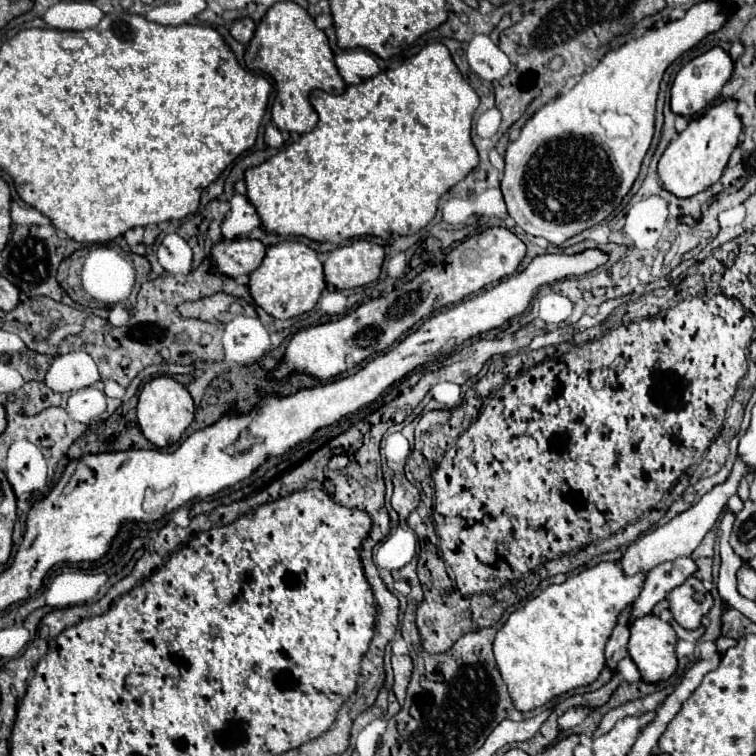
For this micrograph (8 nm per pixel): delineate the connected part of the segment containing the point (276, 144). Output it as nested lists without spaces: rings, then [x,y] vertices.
[[[270,122],[268,126],[266,126],[266,132],[264,132],[264,142],[270,146],[270,148],[280,148],[282,146],[282,134],[280,134],[280,130]]]

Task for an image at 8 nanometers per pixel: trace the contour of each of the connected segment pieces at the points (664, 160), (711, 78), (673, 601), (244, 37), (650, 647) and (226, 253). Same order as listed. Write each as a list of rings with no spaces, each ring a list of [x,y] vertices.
[[[722,100],[720,104],[710,106],[702,118],[692,118],[688,128],[668,144],[658,162],[658,176],[668,192],[676,194],[678,198],[688,198],[720,180],[744,128],[742,118],[736,114],[736,104],[736,100]]]
[[[714,46],[708,52],[696,56],[694,60],[690,60],[676,76],[672,90],[670,90],[670,106],[674,114],[680,116],[694,116],[698,112],[702,112],[708,104],[712,104],[718,96],[722,86],[730,80],[732,76],[732,68],[734,68],[734,60],[730,58],[728,52],[724,52],[722,48]]]
[[[690,576],[684,584],[680,584],[668,594],[668,602],[674,620],[682,628],[694,630],[700,626],[702,616],[710,610],[714,600],[712,594],[704,588],[704,584],[698,578]]]
[[[240,18],[240,20],[236,20],[236,22],[232,24],[230,34],[232,34],[240,44],[248,44],[250,38],[252,38],[252,34],[254,34],[254,28],[256,28],[254,20],[250,20],[250,18]]]
[[[654,614],[632,622],[628,654],[636,662],[644,682],[656,684],[676,672],[676,642],[678,638],[672,626]]]
[[[222,240],[214,244],[212,252],[212,274],[224,274],[230,278],[238,278],[242,274],[254,272],[264,256],[264,244],[258,240]]]

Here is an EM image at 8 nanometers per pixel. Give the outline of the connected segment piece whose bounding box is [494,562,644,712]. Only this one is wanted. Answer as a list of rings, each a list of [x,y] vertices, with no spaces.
[[[600,562],[568,578],[560,586],[558,584],[548,586],[546,590],[542,590],[542,594],[528,600],[520,610],[510,614],[510,618],[494,638],[494,658],[498,662],[500,676],[508,686],[508,692],[516,710],[528,712],[528,710],[540,708],[548,700],[564,692],[570,692],[574,688],[588,686],[598,678],[598,674],[606,664],[604,646],[612,634],[616,616],[626,608],[626,604],[638,598],[642,580],[644,580],[644,574],[638,574],[632,578],[624,576],[622,568],[618,568],[618,562]]]

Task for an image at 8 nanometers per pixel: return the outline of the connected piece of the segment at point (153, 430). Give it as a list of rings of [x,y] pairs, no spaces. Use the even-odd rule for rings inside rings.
[[[156,376],[150,382],[144,384],[138,396],[138,424],[144,432],[144,436],[156,444],[158,448],[170,446],[180,440],[182,432],[190,426],[194,418],[194,402],[192,396],[188,394],[186,386],[176,382],[170,376]]]

